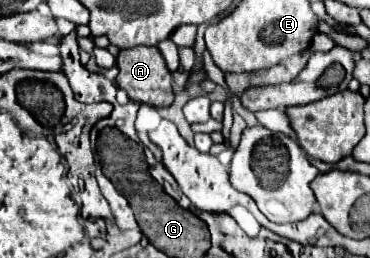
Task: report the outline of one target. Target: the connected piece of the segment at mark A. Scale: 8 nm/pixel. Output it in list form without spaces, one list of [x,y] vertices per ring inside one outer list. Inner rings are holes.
[[[135,47],[125,51],[121,49],[117,55],[117,67],[117,85],[129,95],[131,101],[147,103],[153,107],[169,107],[173,103],[173,77],[157,47]]]

